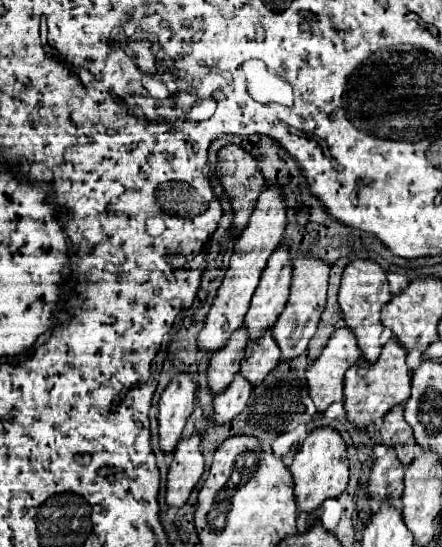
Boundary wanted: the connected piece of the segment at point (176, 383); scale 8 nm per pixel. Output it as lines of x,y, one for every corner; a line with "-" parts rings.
177,373
159,401
159,437
161,449
173,451
181,439
187,417
195,407
195,381
191,373

